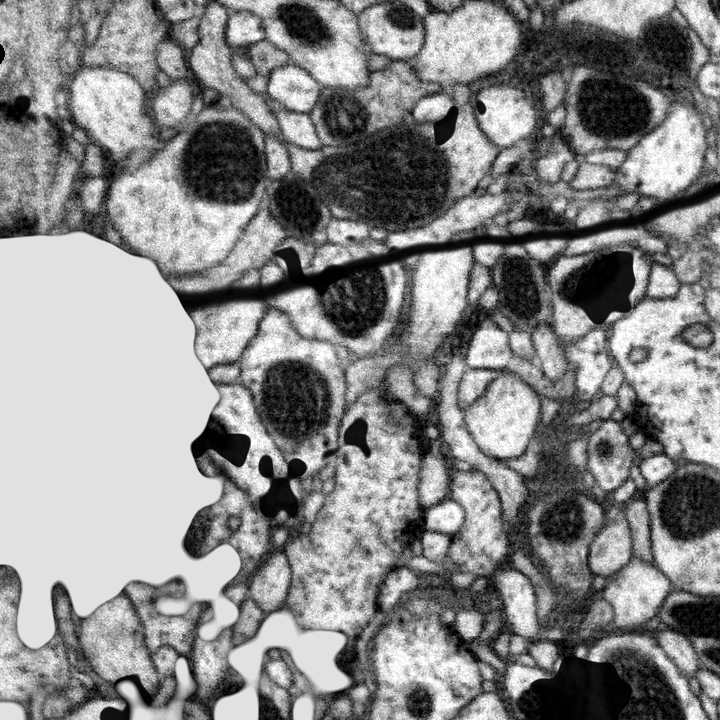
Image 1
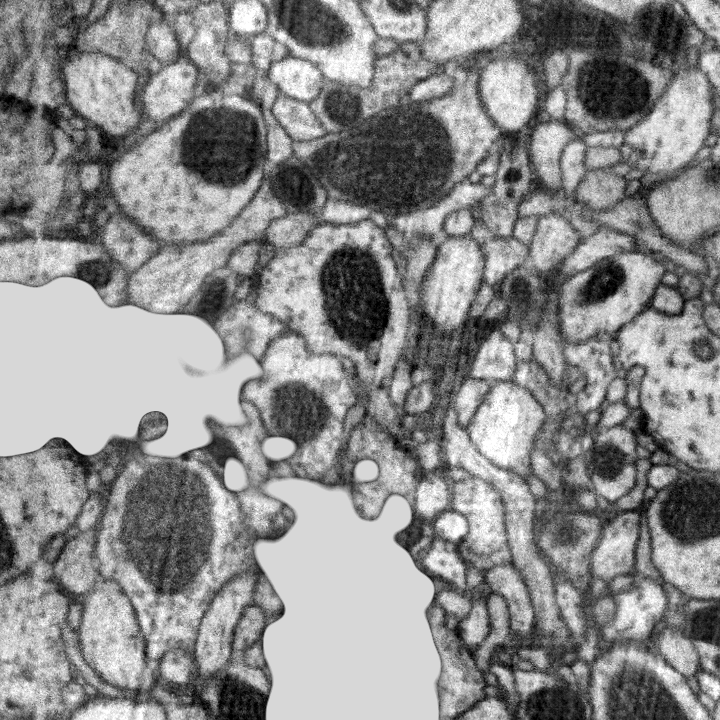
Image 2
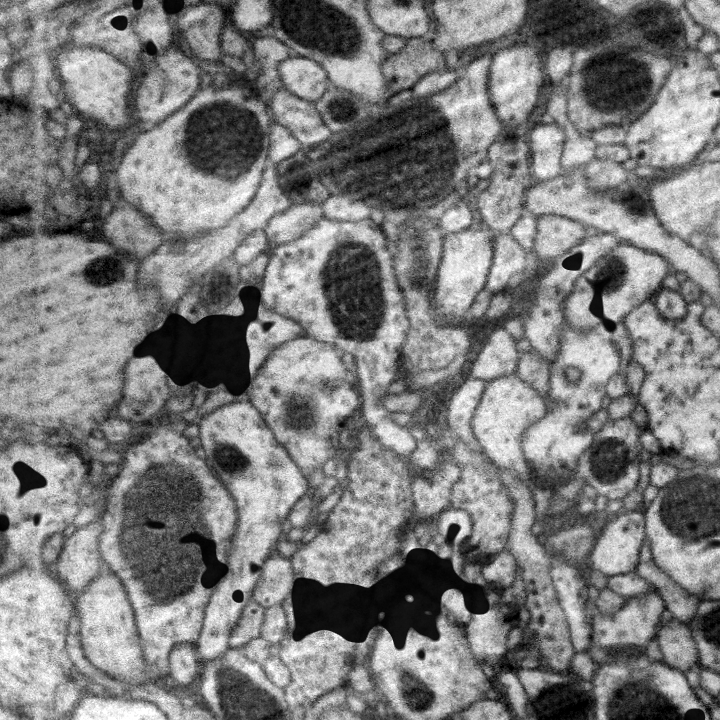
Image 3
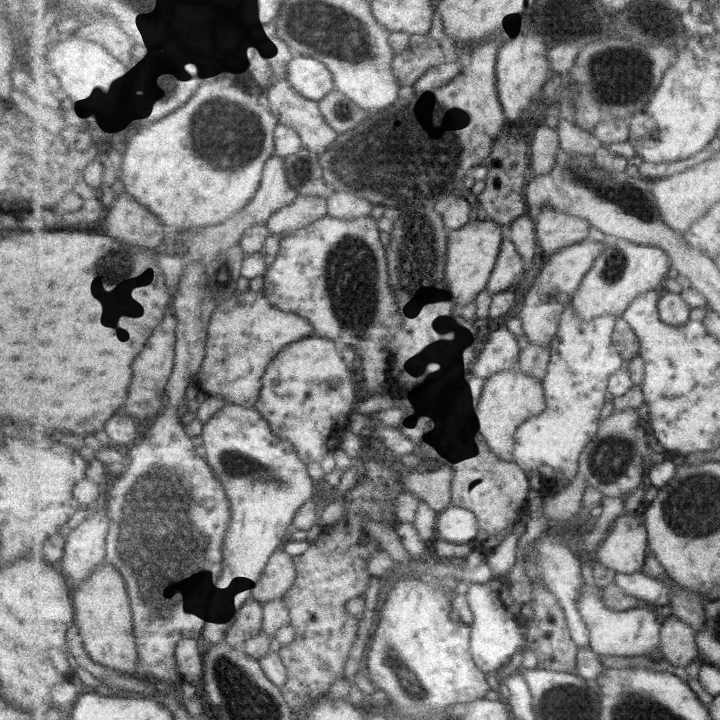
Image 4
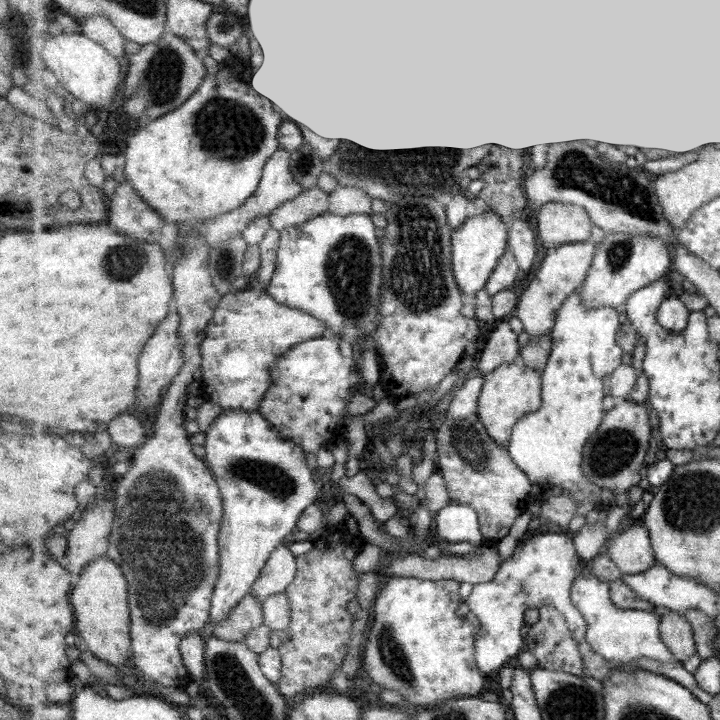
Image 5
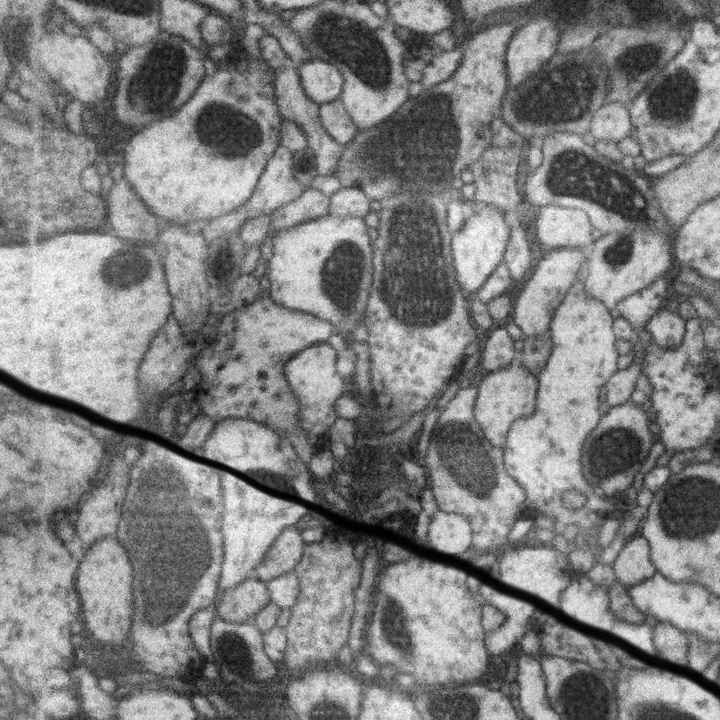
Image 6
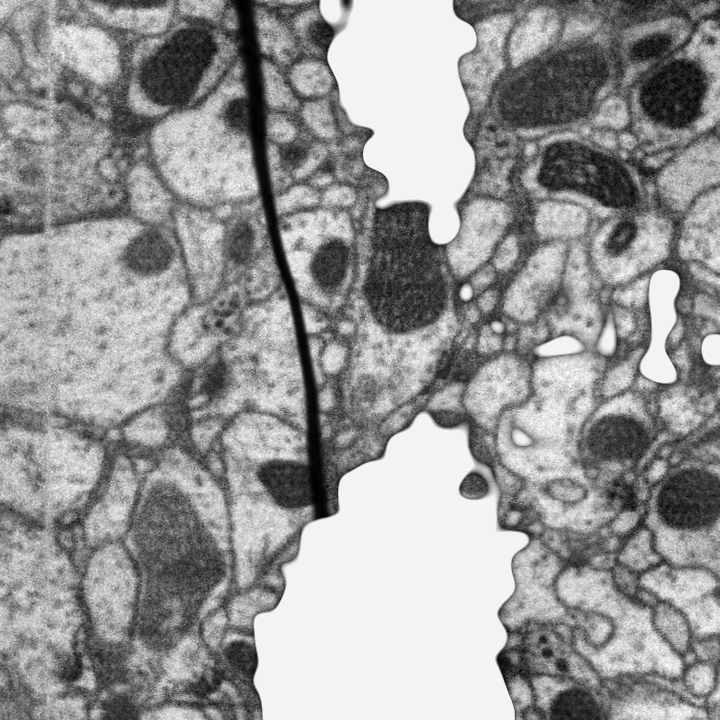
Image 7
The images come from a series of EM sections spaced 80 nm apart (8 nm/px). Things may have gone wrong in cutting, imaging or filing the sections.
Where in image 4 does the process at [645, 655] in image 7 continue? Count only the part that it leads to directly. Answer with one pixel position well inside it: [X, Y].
[637, 632]

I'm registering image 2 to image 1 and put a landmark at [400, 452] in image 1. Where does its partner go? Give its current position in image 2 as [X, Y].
[403, 464]

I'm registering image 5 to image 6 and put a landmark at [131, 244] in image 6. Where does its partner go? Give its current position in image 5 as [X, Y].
[136, 234]

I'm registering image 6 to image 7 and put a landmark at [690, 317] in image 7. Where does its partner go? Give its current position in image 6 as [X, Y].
[692, 323]

